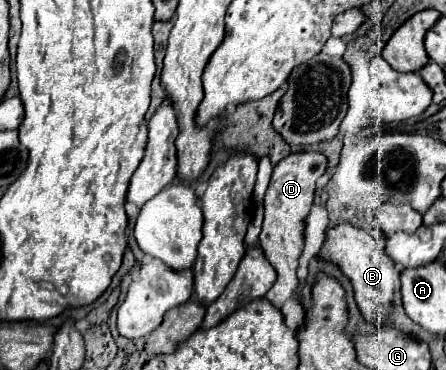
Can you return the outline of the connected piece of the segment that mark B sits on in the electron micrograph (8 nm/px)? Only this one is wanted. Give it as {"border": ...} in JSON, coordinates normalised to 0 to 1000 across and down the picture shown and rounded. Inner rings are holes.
{"border":[[[776,597],[758,603],[749,614],[735,614],[726,662],[709,684],[709,695],[717,705],[749,711],[785,754],[803,835],[812,841],[812,851],[825,868],[848,873],[861,862],[861,846],[874,841],[874,830],[879,830],[883,770],[897,749],[897,732],[888,727],[888,711],[879,711],[879,700],[870,700],[870,684],[848,662],[848,651],[830,630],[785,608]]]}

